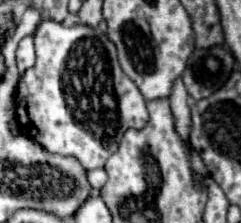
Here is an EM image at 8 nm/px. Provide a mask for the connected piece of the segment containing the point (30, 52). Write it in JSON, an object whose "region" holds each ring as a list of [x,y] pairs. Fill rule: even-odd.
{"region":[[[24,37],[18,45],[18,51],[16,51],[16,65],[18,65],[18,71],[20,75],[24,75],[26,69],[30,69],[34,65],[34,41],[32,37]]]}

